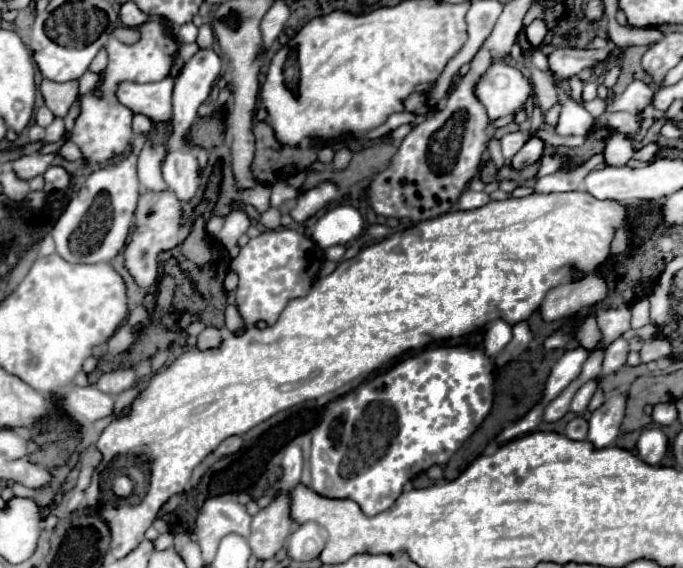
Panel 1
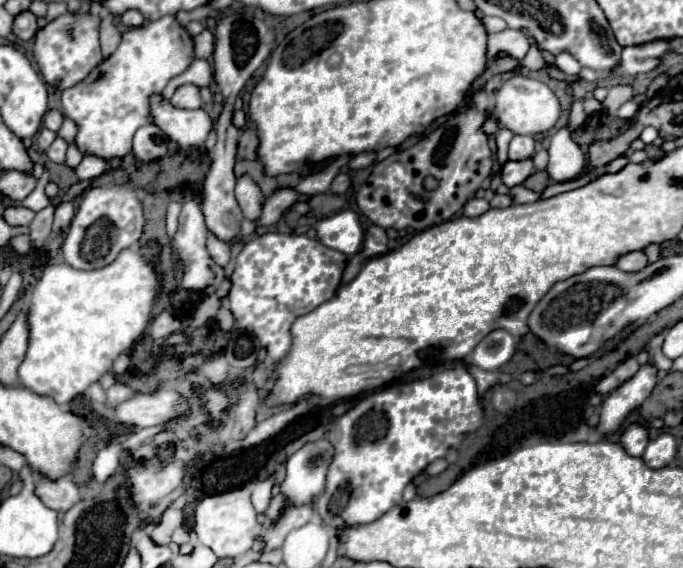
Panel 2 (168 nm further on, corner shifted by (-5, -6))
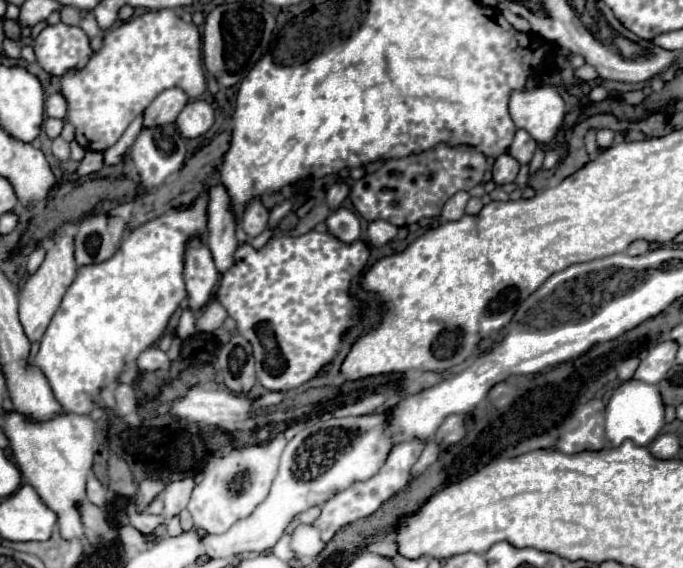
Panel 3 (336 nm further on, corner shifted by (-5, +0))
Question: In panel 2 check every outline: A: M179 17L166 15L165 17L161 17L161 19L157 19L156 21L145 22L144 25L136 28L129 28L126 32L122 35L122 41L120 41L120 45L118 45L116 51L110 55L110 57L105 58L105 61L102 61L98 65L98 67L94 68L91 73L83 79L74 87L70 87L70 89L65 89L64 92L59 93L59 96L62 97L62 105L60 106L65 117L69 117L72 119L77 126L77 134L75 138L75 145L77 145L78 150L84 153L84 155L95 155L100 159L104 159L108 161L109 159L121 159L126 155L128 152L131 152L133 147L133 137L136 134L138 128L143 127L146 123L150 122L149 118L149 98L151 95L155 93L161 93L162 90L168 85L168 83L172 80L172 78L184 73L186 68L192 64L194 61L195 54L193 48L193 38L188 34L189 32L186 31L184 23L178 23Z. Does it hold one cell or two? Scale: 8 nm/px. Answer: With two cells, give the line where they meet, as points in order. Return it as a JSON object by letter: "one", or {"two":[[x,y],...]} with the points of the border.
{"A":"one"}

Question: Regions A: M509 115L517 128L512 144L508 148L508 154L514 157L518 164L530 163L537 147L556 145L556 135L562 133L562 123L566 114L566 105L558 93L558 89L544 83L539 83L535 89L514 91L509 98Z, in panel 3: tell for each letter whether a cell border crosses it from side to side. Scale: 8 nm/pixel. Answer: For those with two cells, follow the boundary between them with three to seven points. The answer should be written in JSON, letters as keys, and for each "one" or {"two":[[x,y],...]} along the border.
{"A":{"two":[[517,129],[524,129],[539,145]]}}

